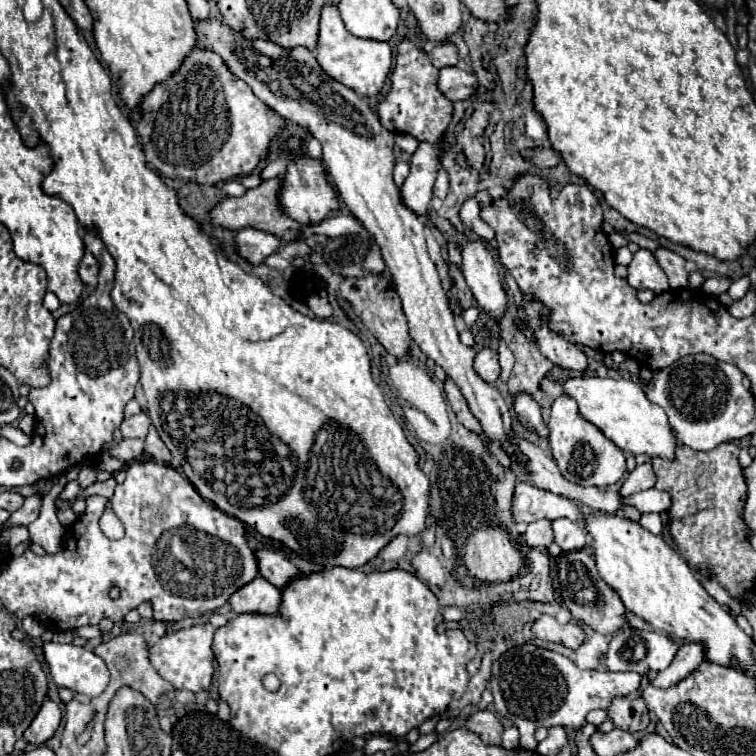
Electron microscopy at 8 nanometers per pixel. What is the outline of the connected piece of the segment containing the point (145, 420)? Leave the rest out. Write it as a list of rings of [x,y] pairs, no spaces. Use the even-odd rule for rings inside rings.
[[[145,413],[125,417],[119,429],[121,429],[123,437],[139,437],[139,439],[143,439],[147,435],[147,429],[149,429],[149,417]]]

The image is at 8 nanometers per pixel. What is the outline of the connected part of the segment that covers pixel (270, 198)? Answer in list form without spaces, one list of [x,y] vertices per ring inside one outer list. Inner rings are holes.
[[[271,179],[271,181],[263,181],[259,187],[255,189],[247,189],[241,197],[225,197],[221,199],[211,211],[211,223],[215,227],[221,229],[243,229],[243,227],[253,227],[265,233],[271,233],[275,237],[279,237],[281,241],[293,241],[293,239],[301,239],[301,229],[303,225],[299,225],[297,221],[293,221],[291,217],[285,217],[277,205],[277,189],[281,187],[281,179]]]

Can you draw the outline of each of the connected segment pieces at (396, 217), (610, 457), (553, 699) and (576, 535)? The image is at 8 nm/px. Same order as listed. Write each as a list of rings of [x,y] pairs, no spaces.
[[[207,19],[197,23],[197,43],[203,49],[211,49],[229,67],[233,75],[245,81],[253,93],[277,111],[281,117],[299,123],[309,129],[323,145],[323,163],[347,205],[347,209],[361,221],[361,225],[375,237],[381,247],[383,259],[393,275],[397,295],[401,297],[403,311],[409,321],[409,333],[413,341],[421,347],[421,351],[433,359],[443,371],[455,381],[461,389],[471,413],[481,423],[483,437],[501,447],[509,457],[515,457],[521,465],[527,465],[527,457],[509,441],[513,431],[511,411],[493,383],[487,383],[479,377],[473,367],[475,349],[467,347],[459,341],[459,333],[455,329],[455,315],[449,307],[447,289],[439,279],[437,267],[431,261],[425,245],[425,225],[421,219],[403,203],[401,191],[393,181],[395,153],[393,139],[373,113],[369,105],[349,87],[329,77],[315,55],[305,49],[281,49],[279,45],[263,39],[245,39],[237,35],[229,25],[223,25],[217,19]]]
[[[559,395],[551,405],[551,417],[547,421],[547,427],[551,431],[549,445],[555,457],[555,463],[559,465],[565,479],[585,485],[585,487],[607,487],[617,483],[625,473],[625,455],[623,451],[603,435],[599,427],[585,421],[579,413],[577,401],[569,395]]]
[[[525,643],[521,647],[509,649],[493,663],[493,677],[489,685],[495,697],[495,709],[517,725],[521,733],[521,747],[533,751],[537,747],[537,741],[533,737],[535,727],[543,725],[549,729],[561,725],[579,731],[585,725],[589,711],[607,709],[615,697],[635,693],[641,679],[643,675],[639,673],[611,673],[605,669],[583,671],[573,661],[555,651]]]
[[[561,517],[553,521],[553,535],[555,535],[555,543],[565,551],[579,551],[587,545],[587,535],[585,531],[571,519]]]

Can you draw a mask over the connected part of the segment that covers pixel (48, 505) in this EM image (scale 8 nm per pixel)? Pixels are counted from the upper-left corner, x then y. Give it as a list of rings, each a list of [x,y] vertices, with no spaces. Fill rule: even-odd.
[[[65,475],[55,477],[55,479],[51,479],[51,483],[53,483],[53,487],[43,497],[41,513],[39,513],[37,521],[33,521],[29,525],[29,533],[31,533],[31,541],[43,545],[47,553],[57,553],[63,547],[65,529],[63,529],[63,525],[59,523],[59,519],[55,515],[55,497],[65,489],[67,477]]]

